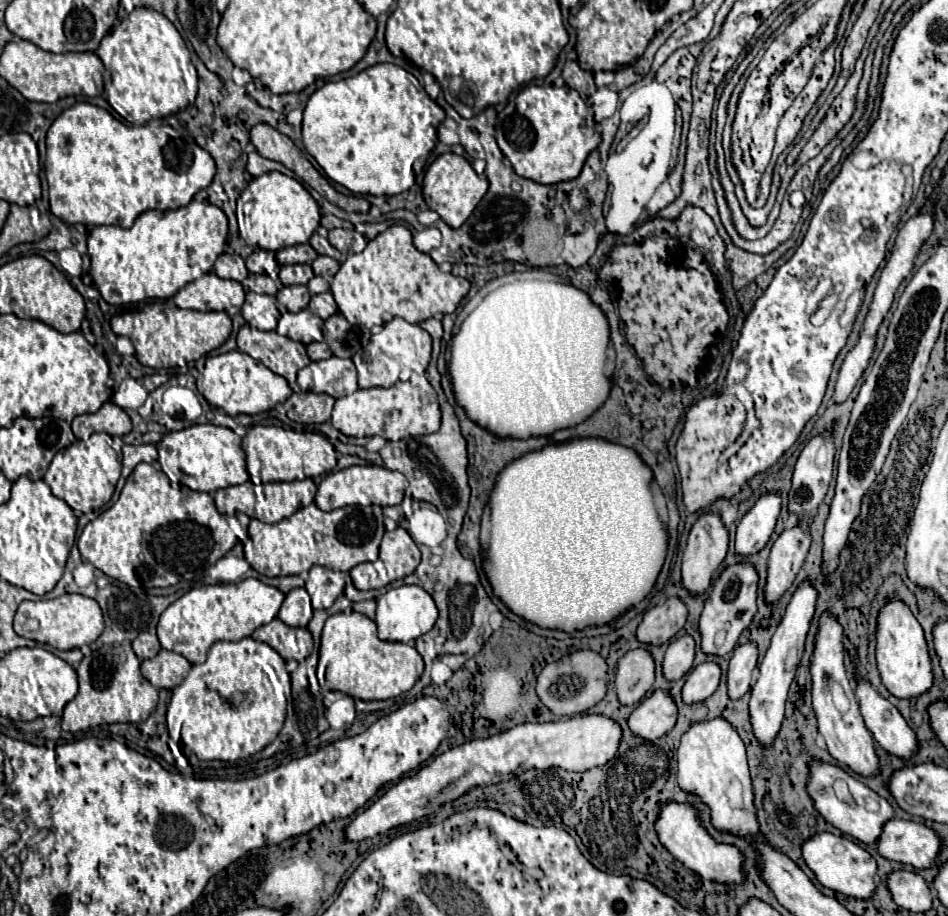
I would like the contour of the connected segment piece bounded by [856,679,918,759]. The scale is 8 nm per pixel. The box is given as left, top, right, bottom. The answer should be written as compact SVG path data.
M856 679L856 697L874 741L884 751L910 759L918 749L918 741L900 711L888 699L880 697L880 693L864 679Z

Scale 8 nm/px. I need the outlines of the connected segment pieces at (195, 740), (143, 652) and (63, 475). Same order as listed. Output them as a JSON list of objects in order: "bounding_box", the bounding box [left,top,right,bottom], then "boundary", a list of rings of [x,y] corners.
[{"bounding_box":[166,637,292,761],"boundary":[[[244,637],[234,643],[218,641],[212,645],[208,659],[200,665],[192,665],[192,669],[190,669],[188,677],[182,681],[182,685],[178,685],[176,689],[172,690],[172,701],[166,711],[169,739],[179,743],[181,751],[188,761],[191,755],[196,755],[202,761],[210,761],[210,759],[236,761],[236,759],[254,755],[278,737],[286,717],[285,693],[292,693],[291,678],[286,670],[286,662],[266,643],[254,641],[252,637]]]},{"bounding_box":[132,633,160,661],"boundary":[[[140,633],[134,641],[132,641],[132,647],[134,647],[134,653],[140,661],[144,659],[152,659],[156,657],[156,653],[160,651],[160,641],[156,635],[152,633]]]},{"bounding_box":[44,433,124,513],"boundary":[[[94,433],[88,441],[76,441],[68,449],[62,449],[52,459],[44,481],[52,489],[52,493],[66,501],[74,511],[90,513],[106,505],[118,483],[122,469],[122,447],[124,442],[121,437],[112,437],[106,433]]]}]

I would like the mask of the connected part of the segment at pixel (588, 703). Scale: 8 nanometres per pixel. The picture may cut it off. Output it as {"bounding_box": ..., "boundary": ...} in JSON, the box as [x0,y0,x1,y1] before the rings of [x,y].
{"bounding_box":[536,651,606,715],"boundary":[[[576,651],[566,659],[546,665],[536,681],[536,695],[554,715],[578,715],[594,707],[606,695],[606,661],[594,651]]]}

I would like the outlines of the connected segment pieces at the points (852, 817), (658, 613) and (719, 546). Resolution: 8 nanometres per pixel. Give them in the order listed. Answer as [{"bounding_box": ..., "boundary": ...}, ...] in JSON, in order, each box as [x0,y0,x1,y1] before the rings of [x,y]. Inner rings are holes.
[{"bounding_box":[806,759,894,845],"boundary":[[[810,759],[808,763],[808,783],[806,783],[806,793],[810,795],[810,799],[814,801],[816,811],[836,829],[840,829],[842,833],[864,841],[868,845],[876,843],[876,837],[880,837],[880,829],[884,827],[884,821],[894,817],[894,811],[890,807],[890,803],[886,799],[882,799],[880,795],[876,795],[872,789],[868,789],[864,783],[860,783],[858,779],[854,779],[852,775],[848,775],[840,765],[834,763],[826,763],[820,759]],[[836,779],[844,779],[848,783],[848,791],[852,793],[854,805],[846,805],[844,801],[840,801],[832,789],[832,783]]]},{"bounding_box":[636,597,688,645],"boundary":[[[678,597],[666,599],[662,605],[654,605],[644,613],[642,623],[638,625],[636,639],[646,645],[668,643],[686,623],[688,609]]]},{"bounding_box":[682,513,728,595],"boundary":[[[712,513],[700,515],[688,535],[688,545],[686,545],[684,557],[682,557],[682,587],[694,595],[706,593],[706,589],[712,583],[714,571],[726,557],[726,551],[728,551],[728,531],[724,529],[720,517],[712,515]]]}]

